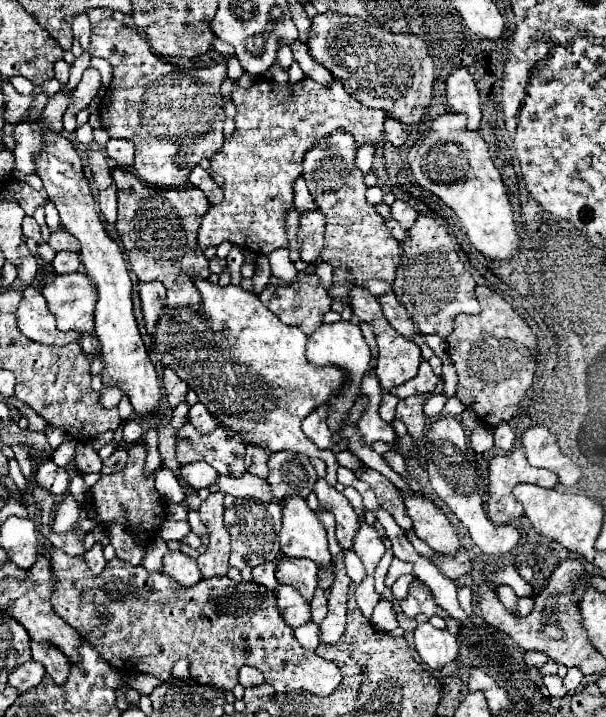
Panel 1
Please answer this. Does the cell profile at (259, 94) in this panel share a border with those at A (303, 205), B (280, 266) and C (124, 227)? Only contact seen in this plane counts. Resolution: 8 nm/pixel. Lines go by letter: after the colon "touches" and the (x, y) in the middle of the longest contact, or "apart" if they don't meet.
A: touches (292, 190)
B: touches (276, 249)
C: touches (199, 228)

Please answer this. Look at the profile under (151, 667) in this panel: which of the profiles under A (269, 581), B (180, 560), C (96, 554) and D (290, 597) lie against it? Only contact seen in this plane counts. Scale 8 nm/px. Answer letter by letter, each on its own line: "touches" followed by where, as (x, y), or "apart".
A: touches (263, 586)
B: touches (179, 583)
C: touches (90, 569)
D: touches (280, 613)

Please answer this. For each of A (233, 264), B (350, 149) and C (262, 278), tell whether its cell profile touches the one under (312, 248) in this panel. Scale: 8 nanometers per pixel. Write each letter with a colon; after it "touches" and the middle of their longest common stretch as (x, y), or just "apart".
A: apart
B: touches (323, 231)
C: apart

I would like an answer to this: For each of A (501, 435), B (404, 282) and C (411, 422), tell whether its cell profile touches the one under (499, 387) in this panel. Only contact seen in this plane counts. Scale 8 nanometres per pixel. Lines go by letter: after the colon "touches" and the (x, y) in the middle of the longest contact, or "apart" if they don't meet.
A: touches (499, 422)
B: touches (466, 313)
C: apart

